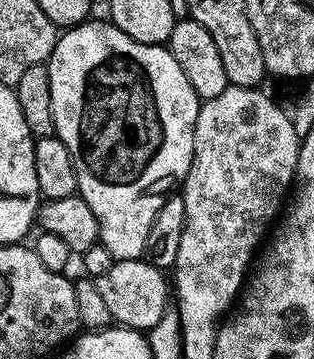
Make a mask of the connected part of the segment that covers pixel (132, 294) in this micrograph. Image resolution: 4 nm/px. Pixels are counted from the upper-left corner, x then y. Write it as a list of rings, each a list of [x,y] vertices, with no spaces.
[[[145,258],[114,262],[103,275],[96,277],[95,283],[107,310],[111,310],[111,321],[126,328],[152,330],[167,315],[168,308],[165,307],[171,304],[166,273]]]

